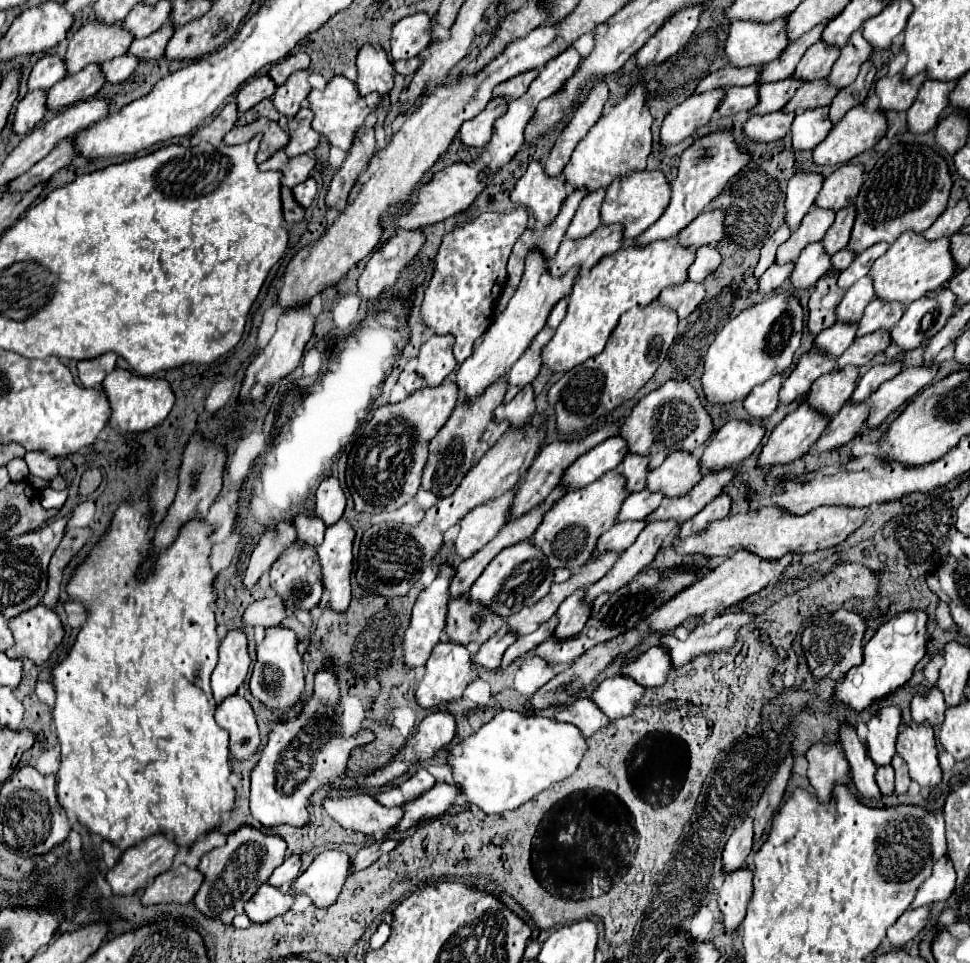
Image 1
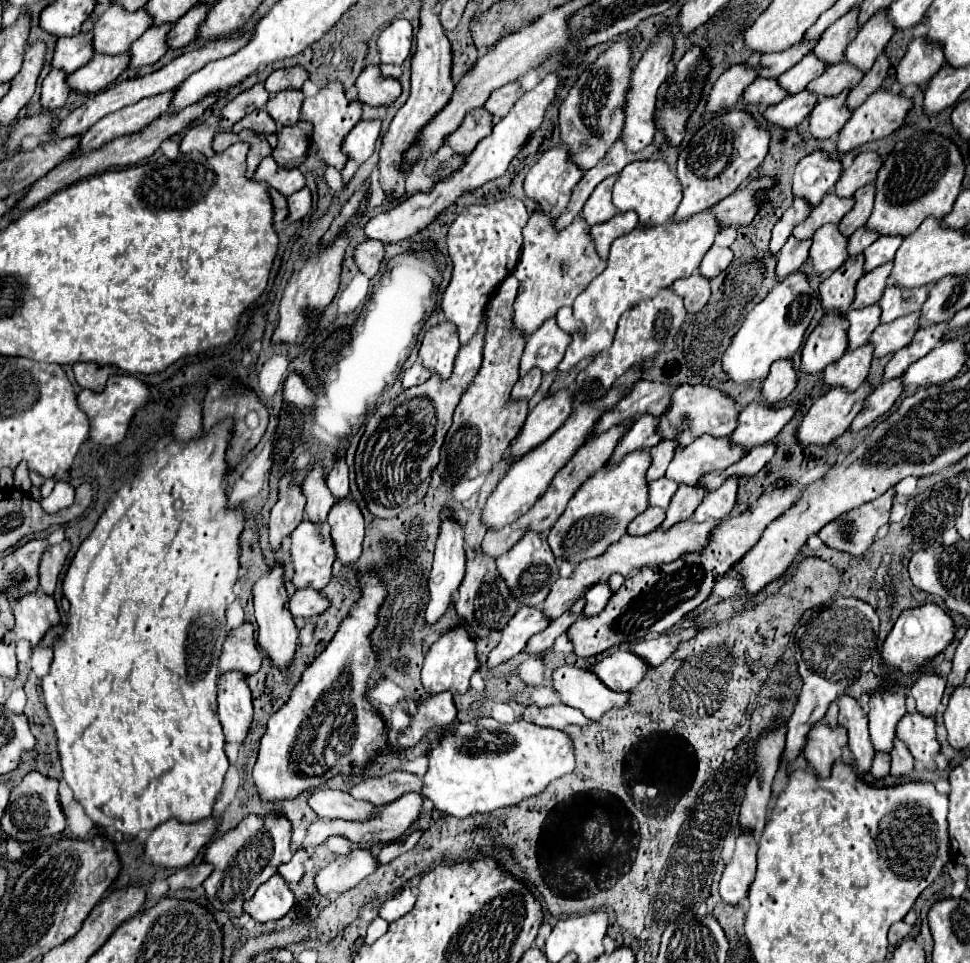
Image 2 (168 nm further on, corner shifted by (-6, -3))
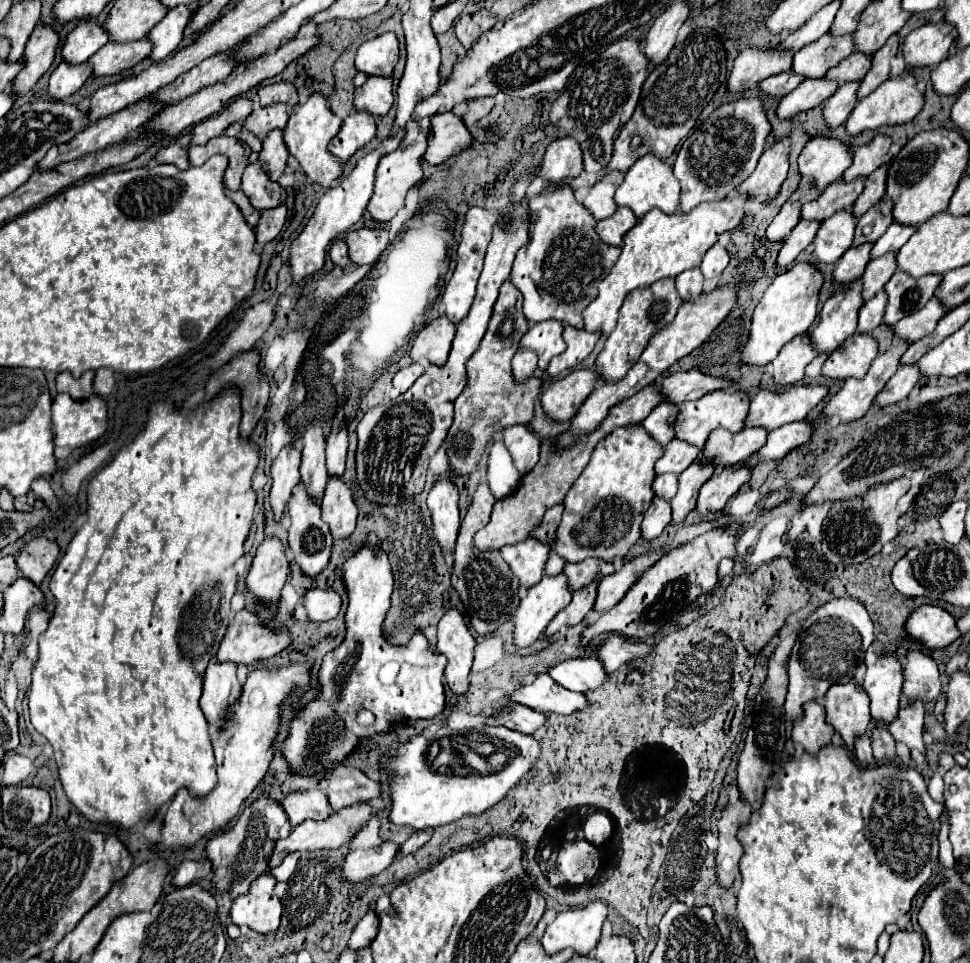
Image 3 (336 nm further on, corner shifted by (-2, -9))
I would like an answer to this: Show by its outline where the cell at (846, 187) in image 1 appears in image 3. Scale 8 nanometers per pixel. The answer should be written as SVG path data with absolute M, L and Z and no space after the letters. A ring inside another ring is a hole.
M876 135L868 145L858 147L854 151L852 165L850 165L848 171L844 171L842 179L848 183L848 181L854 181L858 177L868 177L872 171L876 171L878 167L888 163L892 159L890 145L892 145L890 137Z

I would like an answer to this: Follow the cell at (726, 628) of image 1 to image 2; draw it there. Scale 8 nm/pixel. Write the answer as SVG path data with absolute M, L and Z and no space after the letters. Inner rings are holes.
M690 627L690 629L684 629L680 633L668 633L668 635L658 635L654 639L642 639L638 641L636 645L630 647L630 653L634 655L640 655L640 659L644 659L650 667L658 667L660 663L664 663L672 651L678 647L678 643L682 639L690 639L694 637L698 631L698 627Z

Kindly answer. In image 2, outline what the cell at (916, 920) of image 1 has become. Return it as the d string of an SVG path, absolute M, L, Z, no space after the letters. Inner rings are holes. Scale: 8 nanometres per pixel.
M904 921L894 923L894 925L890 927L890 931L888 931L888 943L890 943L890 947L896 947L910 931L912 931L912 925L908 925L908 923L904 923Z

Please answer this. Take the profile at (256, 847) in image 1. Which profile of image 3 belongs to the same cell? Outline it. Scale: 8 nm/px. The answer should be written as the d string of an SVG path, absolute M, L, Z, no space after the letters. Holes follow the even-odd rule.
M258 799L250 807L244 809L244 813L238 817L236 825L230 827L224 833L218 833L206 843L206 857L212 863L212 889L230 893L232 899L246 895L252 883L270 871L268 859L274 851L274 845L278 839L288 837L292 831L292 825L288 821L288 815L284 813L284 807L274 799Z

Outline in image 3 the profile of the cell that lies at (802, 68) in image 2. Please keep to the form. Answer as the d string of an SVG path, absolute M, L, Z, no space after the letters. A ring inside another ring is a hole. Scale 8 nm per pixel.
M826 33L824 37L820 37L820 41L816 41L816 45L810 45L808 49L802 49L794 55L792 73L802 77L824 77L824 73L846 59L852 49L852 37L834 39Z

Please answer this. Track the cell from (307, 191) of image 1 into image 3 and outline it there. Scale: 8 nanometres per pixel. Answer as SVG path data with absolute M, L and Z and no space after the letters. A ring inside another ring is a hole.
M286 205L262 211L262 219L260 219L260 225L258 225L258 231L256 231L256 241L260 245L272 241L282 231L282 227L286 223L286 217L288 217L288 207Z

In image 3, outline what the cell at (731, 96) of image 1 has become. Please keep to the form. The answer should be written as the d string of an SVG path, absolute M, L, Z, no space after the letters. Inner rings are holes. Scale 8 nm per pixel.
M786 71L786 73L778 73L778 75L772 75L764 81L760 81L760 91L766 93L768 97L778 97L782 99L784 95L792 93L798 85L802 83L802 77L794 75L792 71Z

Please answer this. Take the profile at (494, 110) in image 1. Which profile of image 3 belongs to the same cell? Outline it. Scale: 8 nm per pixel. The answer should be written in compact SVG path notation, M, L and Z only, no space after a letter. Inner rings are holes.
M452 111L444 115L434 115L424 159L430 165L442 165L450 157L470 149L472 141L474 137L470 135L462 117L456 117Z

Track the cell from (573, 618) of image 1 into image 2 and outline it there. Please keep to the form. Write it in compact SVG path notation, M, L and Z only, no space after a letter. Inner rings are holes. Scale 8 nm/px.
M606 581L592 585L592 587L586 591L584 615L588 615L588 617L598 615L598 613L606 607L606 603L608 603L610 597L612 597L612 591L610 591L610 585L608 585Z

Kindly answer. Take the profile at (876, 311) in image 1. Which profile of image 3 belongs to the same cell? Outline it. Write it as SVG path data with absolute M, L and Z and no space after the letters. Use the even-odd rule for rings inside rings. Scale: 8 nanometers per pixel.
M896 271L892 279L886 283L884 291L888 295L884 323L896 325L902 317L910 315L914 309L922 309L928 299L932 299L936 285L940 285L942 277L904 277L904 273Z

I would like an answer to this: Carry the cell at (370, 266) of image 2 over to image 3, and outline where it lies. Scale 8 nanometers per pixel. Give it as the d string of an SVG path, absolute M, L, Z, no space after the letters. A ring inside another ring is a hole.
M338 239L338 241L332 243L328 255L330 255L330 259L332 259L336 265L340 265L340 267L352 265L352 259L350 259L350 255L348 255L348 245L346 245L346 241L342 241L342 239Z

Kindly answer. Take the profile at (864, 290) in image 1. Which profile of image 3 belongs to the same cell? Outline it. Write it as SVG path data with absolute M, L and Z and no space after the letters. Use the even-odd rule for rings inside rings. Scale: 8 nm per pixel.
M888 253L888 257L880 257L876 261L870 261L864 277L862 277L862 297L864 301L870 301L880 289L884 289L884 285L888 283L888 279L896 273L896 259L892 253Z

